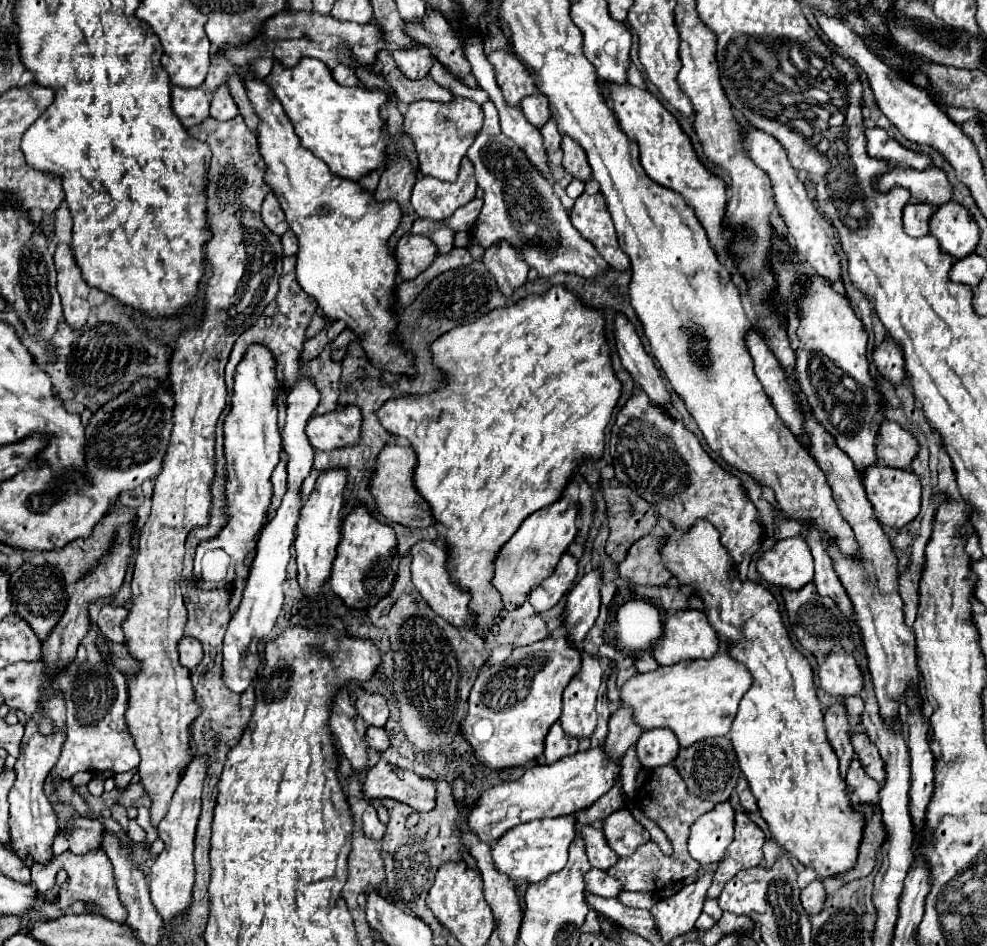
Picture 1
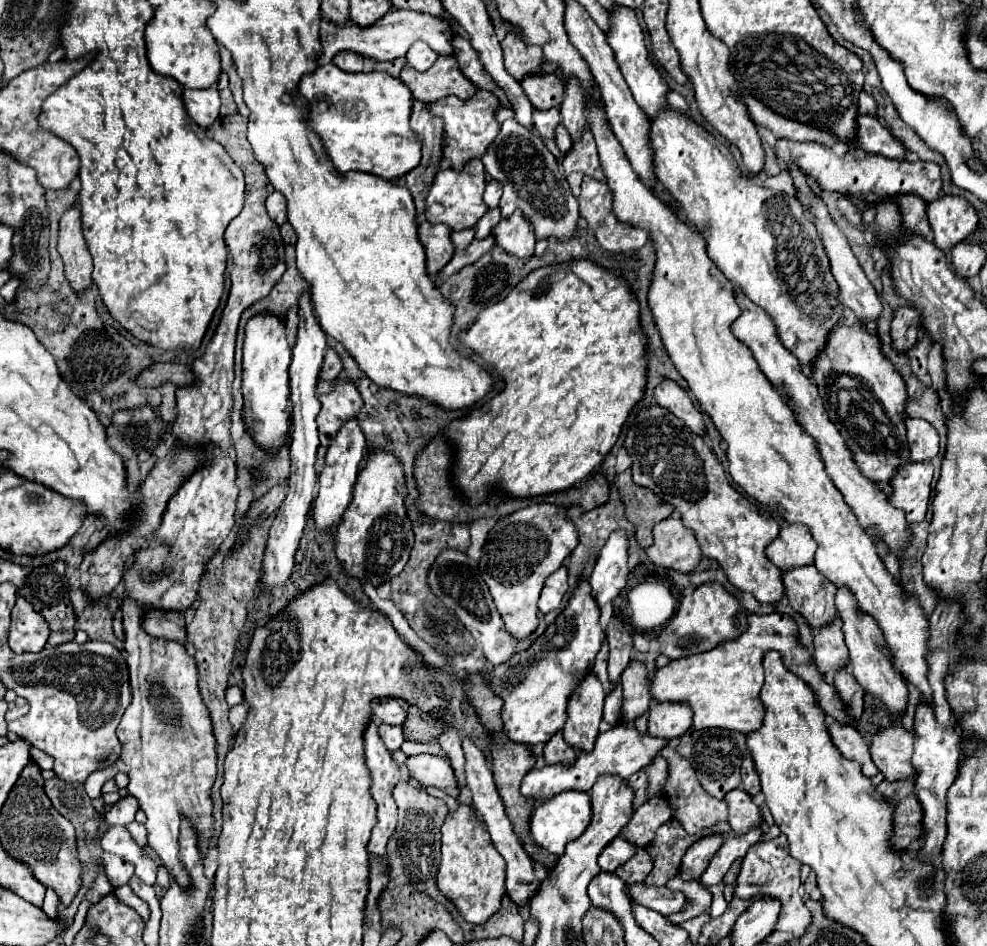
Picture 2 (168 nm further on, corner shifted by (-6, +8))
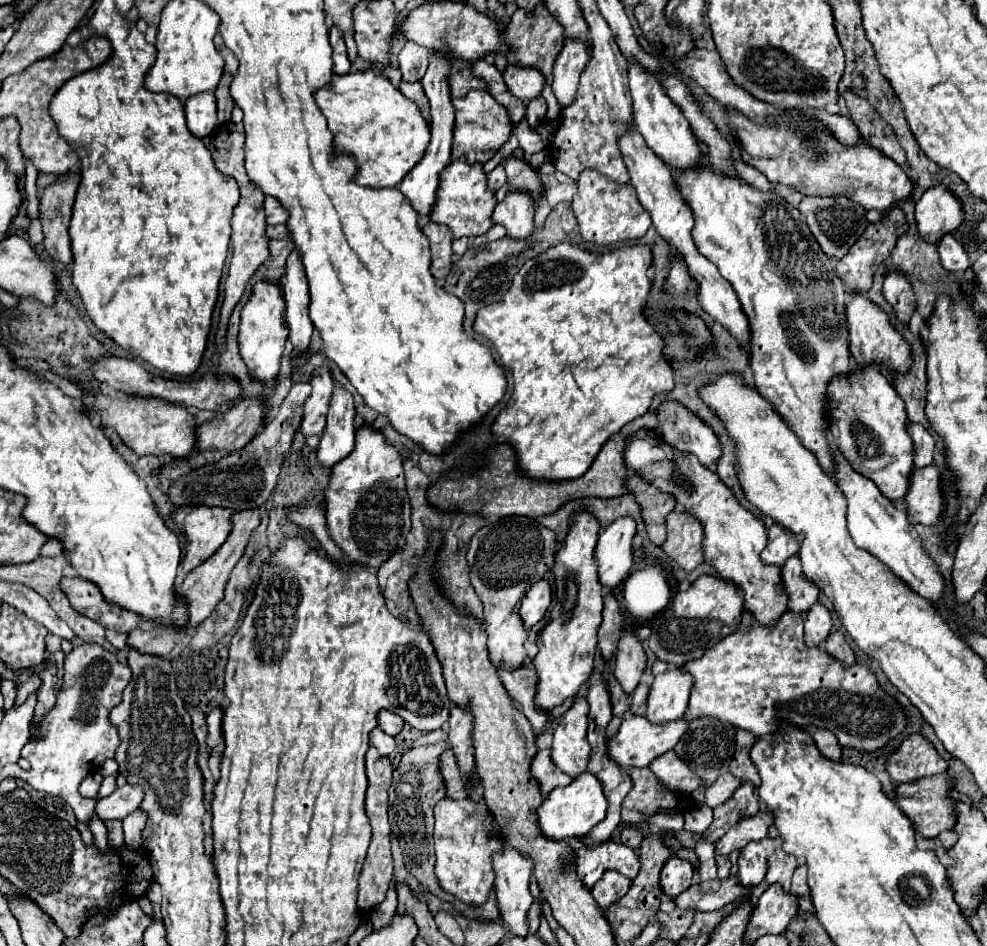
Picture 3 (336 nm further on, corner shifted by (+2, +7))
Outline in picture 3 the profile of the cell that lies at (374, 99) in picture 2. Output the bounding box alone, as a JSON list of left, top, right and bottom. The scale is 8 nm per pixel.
[315,69,429,187]

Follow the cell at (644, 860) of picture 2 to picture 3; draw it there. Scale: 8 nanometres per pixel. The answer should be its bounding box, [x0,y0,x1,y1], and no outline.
[591,871,631,909]

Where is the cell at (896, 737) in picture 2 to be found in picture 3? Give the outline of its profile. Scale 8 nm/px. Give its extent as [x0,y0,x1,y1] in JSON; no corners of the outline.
[885,735,947,783]

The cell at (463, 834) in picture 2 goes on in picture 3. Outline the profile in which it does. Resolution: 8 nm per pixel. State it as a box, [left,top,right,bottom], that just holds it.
[435,799,499,905]

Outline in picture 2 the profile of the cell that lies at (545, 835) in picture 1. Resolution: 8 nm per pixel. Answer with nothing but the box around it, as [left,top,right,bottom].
[531,792,593,858]

